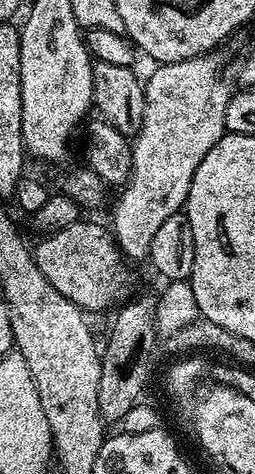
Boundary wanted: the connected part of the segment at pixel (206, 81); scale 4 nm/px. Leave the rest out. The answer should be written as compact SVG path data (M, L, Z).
M219 51L210 52L207 56L195 56L189 60L182 62L170 62L169 64L156 64L153 67L152 77L143 81L144 86L144 117L142 118L142 126L140 131L134 137L132 144L133 166L132 176L129 177L128 183L125 184L120 193L120 201L116 204L116 209L112 212L112 224L110 223L110 231L116 237L116 246L121 253L129 261L144 260L150 250L150 242L154 242L154 233L162 227L162 222L166 222L166 218L170 218L176 212L181 211L188 203L188 195L190 194L190 182L194 182L194 170L198 170L198 166L202 166L202 158L206 158L206 154L210 154L210 150L215 146L223 136L226 135L224 123L226 122L226 106L228 105L228 97L230 95L230 87L223 80L224 76L224 60L220 57Z

